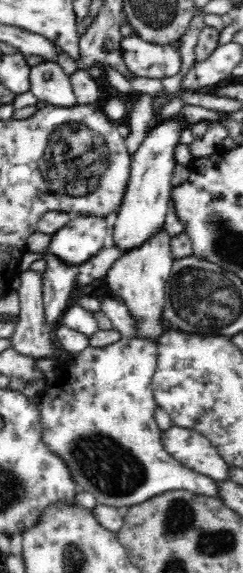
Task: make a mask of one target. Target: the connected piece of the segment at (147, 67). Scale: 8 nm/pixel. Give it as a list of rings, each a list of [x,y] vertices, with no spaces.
[[[135,34],[123,37],[122,58],[138,77],[160,80],[174,77],[182,69],[182,39],[183,35],[171,42],[150,43]]]

